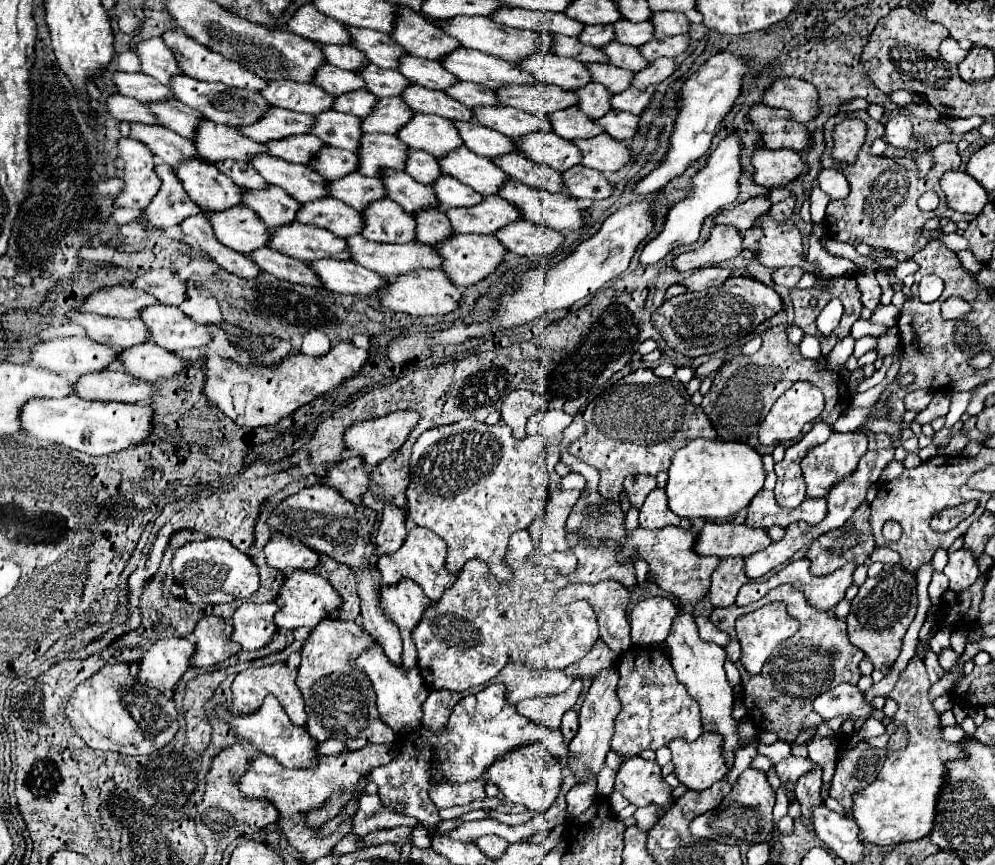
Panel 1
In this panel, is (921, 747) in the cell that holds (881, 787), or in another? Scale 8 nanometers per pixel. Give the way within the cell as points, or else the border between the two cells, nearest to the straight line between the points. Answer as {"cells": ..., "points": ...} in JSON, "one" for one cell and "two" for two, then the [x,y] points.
{"cells":"one","points":[[902,789],[917,768]]}

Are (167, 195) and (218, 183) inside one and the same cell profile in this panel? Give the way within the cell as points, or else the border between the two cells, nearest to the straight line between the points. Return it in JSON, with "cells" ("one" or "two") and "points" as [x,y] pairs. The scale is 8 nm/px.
{"cells":"two","points":[[173,168],[174,174],[181,182],[185,193],[200,207],[200,210]]}

